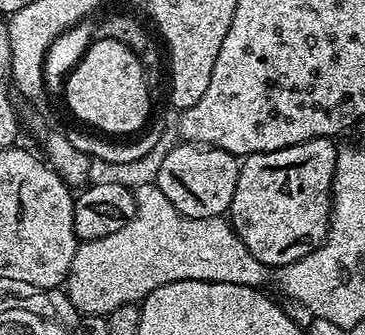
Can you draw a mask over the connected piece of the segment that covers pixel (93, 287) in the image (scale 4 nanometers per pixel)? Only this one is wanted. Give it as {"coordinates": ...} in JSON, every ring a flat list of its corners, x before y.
{"coordinates":[[155,183,136,186,133,198,137,210,127,227,119,227,115,235,78,244,67,278,67,296,78,314,107,315,115,307,144,301,155,287,176,281,264,286,267,267,247,251,228,220,191,219,175,211,171,199]]}

